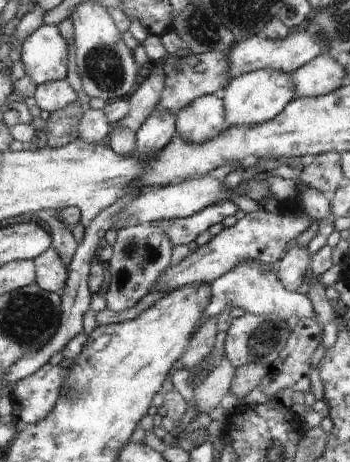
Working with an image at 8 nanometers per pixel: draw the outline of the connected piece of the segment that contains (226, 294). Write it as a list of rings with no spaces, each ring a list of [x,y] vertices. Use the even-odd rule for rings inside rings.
[[[247,261],[234,266],[223,276],[212,280],[209,284],[210,296],[207,306],[201,310],[198,320],[194,322],[193,331],[196,331],[207,319],[216,317],[225,306],[241,308],[252,315],[277,315],[278,319],[288,320],[290,316],[307,317],[317,322],[311,303],[307,295],[290,293],[278,282],[275,271],[271,266]]]

